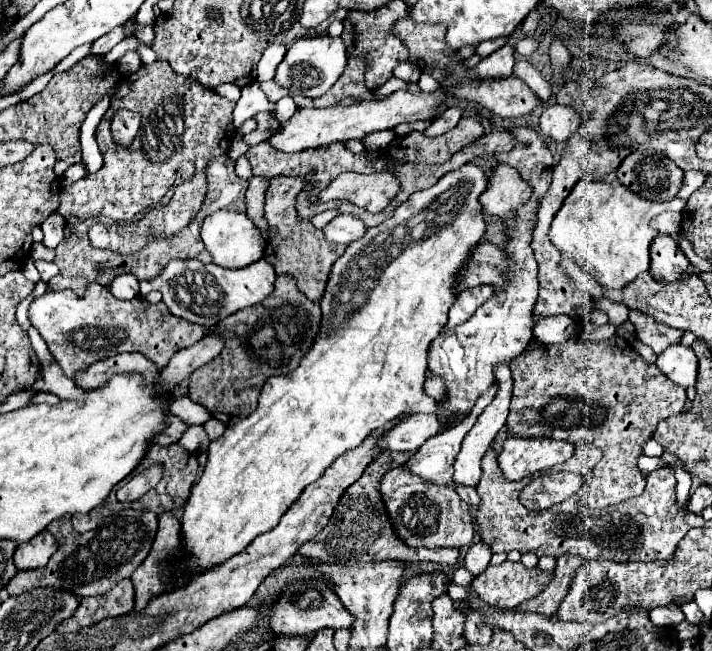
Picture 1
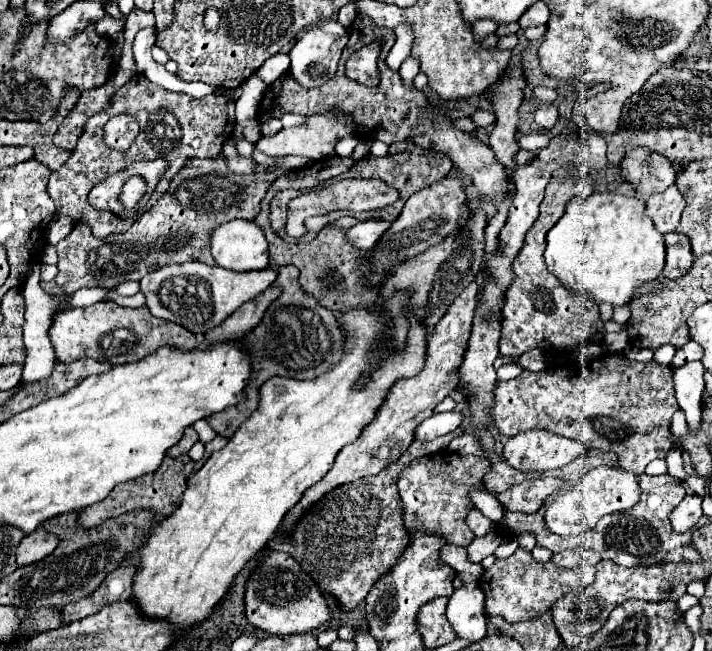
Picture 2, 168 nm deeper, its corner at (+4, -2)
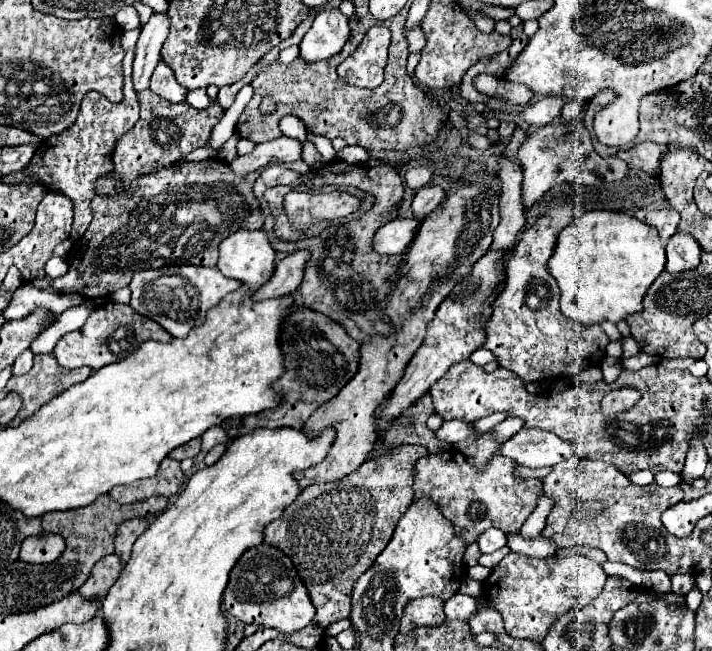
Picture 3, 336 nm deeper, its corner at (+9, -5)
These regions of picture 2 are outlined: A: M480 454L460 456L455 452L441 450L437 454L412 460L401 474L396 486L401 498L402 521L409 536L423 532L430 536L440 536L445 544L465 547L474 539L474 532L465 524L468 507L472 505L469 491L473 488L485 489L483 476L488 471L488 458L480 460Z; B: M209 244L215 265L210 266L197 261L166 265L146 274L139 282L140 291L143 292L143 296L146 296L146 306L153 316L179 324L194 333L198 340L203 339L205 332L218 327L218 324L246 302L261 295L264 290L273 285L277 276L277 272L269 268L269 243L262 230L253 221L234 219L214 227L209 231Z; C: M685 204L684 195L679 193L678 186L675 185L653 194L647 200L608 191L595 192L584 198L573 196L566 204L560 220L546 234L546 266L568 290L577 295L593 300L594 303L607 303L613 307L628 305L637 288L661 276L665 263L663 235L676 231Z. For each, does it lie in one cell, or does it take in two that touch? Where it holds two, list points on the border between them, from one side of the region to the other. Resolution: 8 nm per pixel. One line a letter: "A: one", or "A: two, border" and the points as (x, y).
A: one
B: two, border (215, 265), (220, 265), (225, 269), (241, 271), (268, 267)
C: two, border (646, 200), (645, 212), (662, 235)

